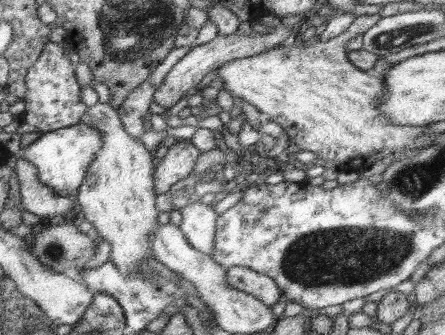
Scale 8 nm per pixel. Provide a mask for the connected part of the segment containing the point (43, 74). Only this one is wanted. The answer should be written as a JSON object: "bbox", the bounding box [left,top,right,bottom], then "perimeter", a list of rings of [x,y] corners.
{"bbox":[18,41,88,133],"perimeter":[[[46,41],[40,58],[24,76],[24,88],[28,89],[28,92],[21,99],[25,104],[25,110],[18,122],[32,124],[36,128],[40,128],[42,133],[78,124],[88,106],[80,95],[82,88],[74,71],[75,66],[72,65],[70,59],[66,58],[62,45]]]}

